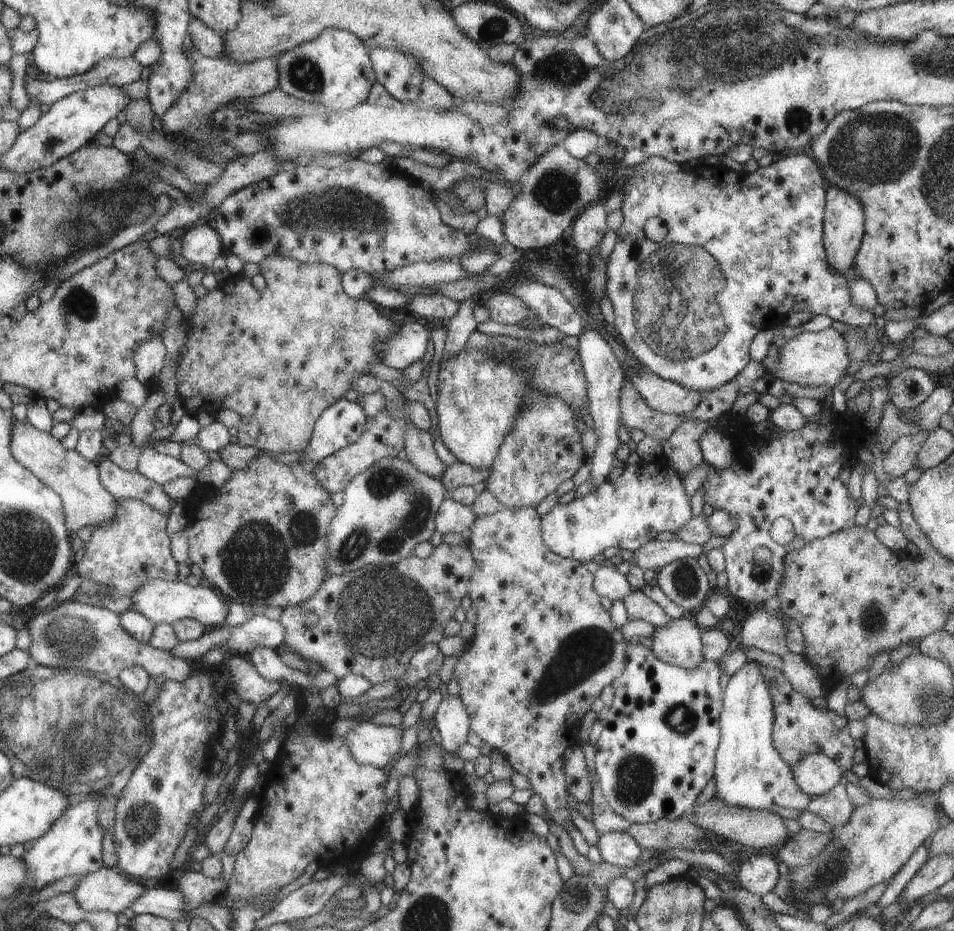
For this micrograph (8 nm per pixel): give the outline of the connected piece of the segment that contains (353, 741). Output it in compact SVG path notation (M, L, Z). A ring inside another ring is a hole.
M362 721L344 738L351 748L351 754L360 764L384 768L398 754L403 731L401 726L375 725L370 721Z

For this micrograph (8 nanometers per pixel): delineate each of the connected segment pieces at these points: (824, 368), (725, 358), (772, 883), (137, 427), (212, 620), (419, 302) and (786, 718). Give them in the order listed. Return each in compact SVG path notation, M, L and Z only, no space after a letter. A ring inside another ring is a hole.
M830 327L819 332L800 330L787 333L787 342L779 352L778 366L770 371L781 381L794 382L800 386L834 387L847 374L846 369L852 362L847 351L847 337Z
M792 154L775 158L767 167L760 167L754 173L734 171L723 164L709 166L706 161L696 162L694 168L676 170L671 173L658 171L638 171L626 184L626 199L622 206L624 222L617 230L614 249L607 260L607 297L612 301L615 310L615 325L612 328L615 335L624 342L625 348L632 352L632 356L646 370L667 381L678 383L687 389L703 393L722 386L732 380L744 370L750 362L749 346L751 340L762 329L774 328L783 324L783 319L791 312L808 311L814 314L826 314L834 321L845 322L851 327L865 327L874 323L872 311L862 310L855 306L852 300L847 278L842 273L832 274L828 264L827 249L823 243L824 194L829 182L824 180L820 172L820 164L806 154ZM658 216L667 228L667 234L661 242L655 242L646 237L644 224L648 218Z
M768 853L752 854L736 868L736 876L740 886L756 896L763 897L774 890L779 882L778 861Z
M162 387L150 392L146 403L136 411L135 418L128 428L131 440L136 446L149 444L149 437L156 430L154 422L158 419L157 408L166 403L166 394Z
M150 579L130 596L130 600L132 600L130 610L140 612L150 620L156 621L156 624L172 624L186 617L200 621L205 627L213 628L218 622L224 620L224 614L226 614L226 604L218 598L218 594L212 588L191 586L186 581Z
M421 294L416 295L414 298L410 297L406 309L410 310L410 312L416 312L418 316L425 316L426 318L438 317L447 322L458 312L459 304L444 295Z
M762 665L761 668L775 705L774 745L790 768L797 765L806 755L814 753L820 753L835 760L844 772L855 766L852 760L854 740L850 738L849 720L846 715L842 718L840 714L828 708L814 707L811 699L794 690L781 670Z

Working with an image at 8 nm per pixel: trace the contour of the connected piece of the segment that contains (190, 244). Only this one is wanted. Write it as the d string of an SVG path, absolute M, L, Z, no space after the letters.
M206 224L188 230L181 244L183 262L192 264L211 264L218 254L224 253L220 235Z

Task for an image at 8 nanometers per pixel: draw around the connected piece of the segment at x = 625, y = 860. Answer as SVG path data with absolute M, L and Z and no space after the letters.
M626 831L602 833L595 845L600 851L603 862L624 868L635 866L642 852L638 841Z

